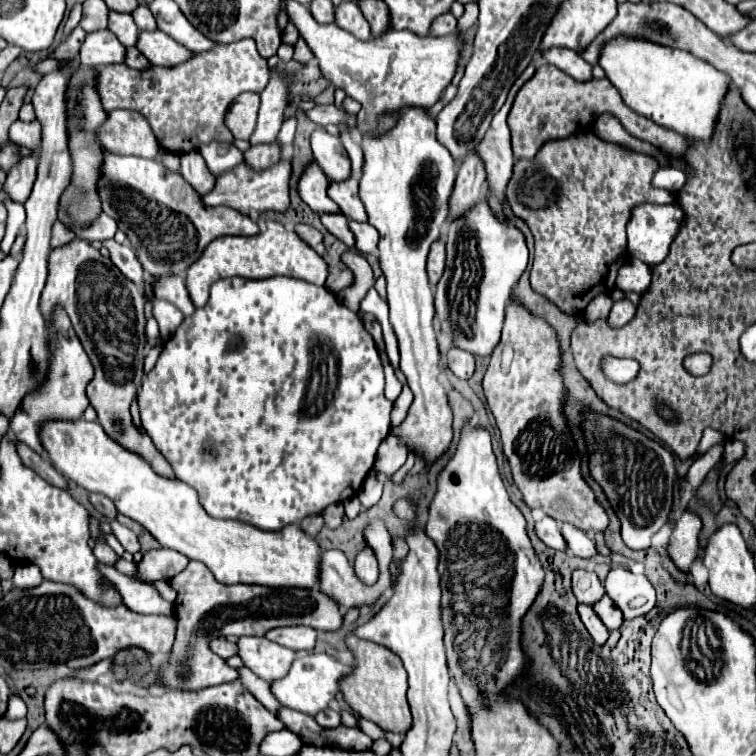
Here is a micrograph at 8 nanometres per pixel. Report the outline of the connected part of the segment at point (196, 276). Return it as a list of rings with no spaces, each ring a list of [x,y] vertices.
[[[268,222],[268,228],[256,236],[220,236],[216,238],[202,256],[188,268],[186,286],[190,292],[190,300],[196,308],[202,308],[208,300],[208,288],[228,276],[240,276],[240,278],[272,278],[272,276],[292,276],[306,282],[312,282],[316,286],[324,286],[328,278],[328,264],[320,254],[316,254],[304,240],[300,240],[294,230],[286,230],[280,222]]]

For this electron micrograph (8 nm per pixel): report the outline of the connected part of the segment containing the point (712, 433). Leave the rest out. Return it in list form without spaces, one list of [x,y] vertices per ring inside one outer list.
[[[706,428],[706,430],[704,430],[704,436],[702,436],[700,444],[698,444],[698,450],[696,450],[696,458],[702,456],[702,454],[706,454],[712,446],[722,444],[722,442],[724,442],[724,438],[720,438],[720,432],[716,432],[716,430],[712,430],[712,428]]]

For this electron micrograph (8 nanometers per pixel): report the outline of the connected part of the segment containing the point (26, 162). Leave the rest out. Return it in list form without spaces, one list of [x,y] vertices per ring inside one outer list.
[[[36,154],[24,156],[10,172],[4,182],[4,192],[10,194],[12,200],[24,204],[32,190],[32,182],[36,180]]]

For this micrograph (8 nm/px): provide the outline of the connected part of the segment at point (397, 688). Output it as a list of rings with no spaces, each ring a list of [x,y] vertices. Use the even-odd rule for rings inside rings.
[[[348,636],[346,646],[354,656],[352,674],[340,682],[346,704],[358,716],[376,722],[382,730],[404,734],[412,724],[412,716],[406,702],[406,670],[400,666],[400,658],[392,656],[386,646],[376,646],[376,642],[360,640],[356,636]]]

